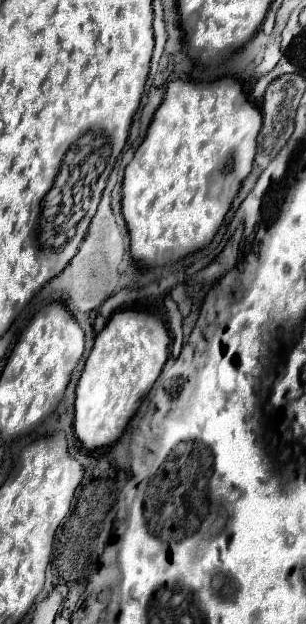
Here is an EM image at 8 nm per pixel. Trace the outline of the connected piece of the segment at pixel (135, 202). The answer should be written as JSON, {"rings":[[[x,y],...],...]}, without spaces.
{"rings":[[[224,78],[224,84],[222,80],[218,82],[210,82],[210,84],[202,84],[202,82],[190,82],[190,80],[172,80],[168,84],[168,90],[166,90],[166,96],[160,104],[160,108],[156,110],[154,118],[152,118],[152,124],[148,128],[148,134],[144,138],[144,142],[140,144],[140,148],[136,150],[132,162],[126,166],[126,172],[124,172],[124,184],[122,184],[122,214],[126,218],[126,224],[128,224],[128,230],[130,230],[130,254],[136,262],[142,262],[144,266],[164,266],[168,262],[176,262],[204,246],[208,246],[214,238],[214,234],[218,232],[218,228],[222,226],[224,222],[224,216],[226,212],[230,210],[232,206],[232,200],[234,196],[238,194],[238,188],[242,184],[242,180],[250,174],[252,170],[252,162],[254,162],[254,154],[256,154],[256,136],[260,132],[260,126],[262,126],[262,116],[258,112],[258,108],[254,108],[246,96],[242,94],[242,88],[240,84],[234,80],[234,78]]]}

